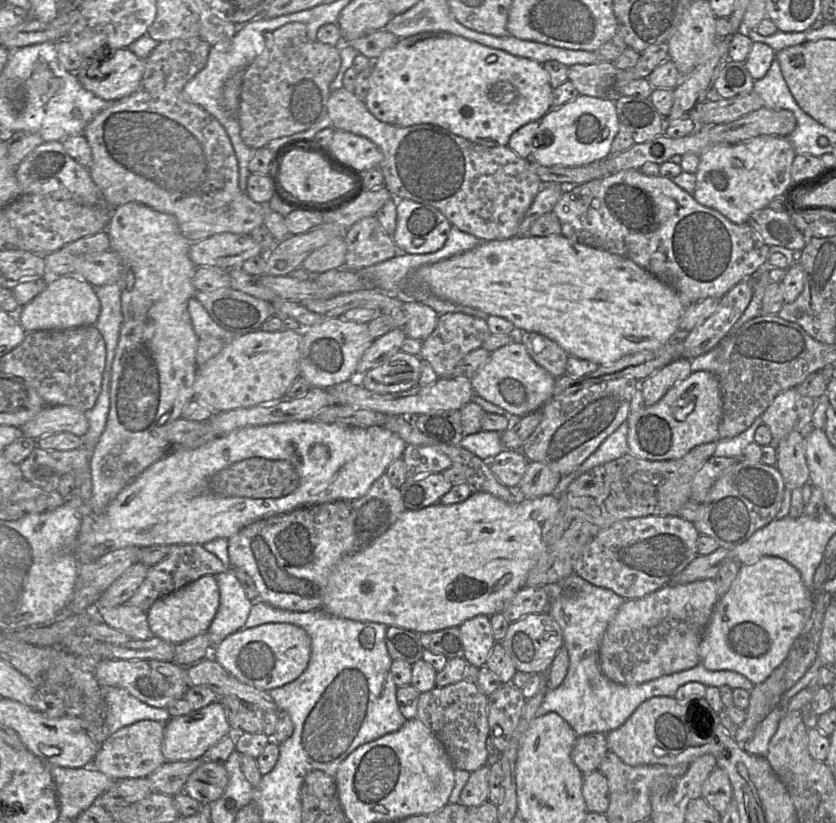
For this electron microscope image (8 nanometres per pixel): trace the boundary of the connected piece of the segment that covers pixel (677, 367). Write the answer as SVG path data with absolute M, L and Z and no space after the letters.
M680 357L639 382L643 392L645 405L654 405L675 384L686 379L692 373L690 365L691 360Z

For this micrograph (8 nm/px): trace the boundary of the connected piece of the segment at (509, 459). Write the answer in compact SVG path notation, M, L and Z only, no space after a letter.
M506 449L488 461L491 471L510 489L516 489L529 460L520 450Z

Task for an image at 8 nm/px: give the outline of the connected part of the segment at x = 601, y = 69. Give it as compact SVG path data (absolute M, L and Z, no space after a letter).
M612 62L568 67L568 80L580 95L613 100L617 68Z

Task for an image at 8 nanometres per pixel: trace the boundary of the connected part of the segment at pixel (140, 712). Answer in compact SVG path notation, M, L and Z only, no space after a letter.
M118 687L102 688L105 701L105 736L143 720L168 722L172 717L165 708L147 705Z

